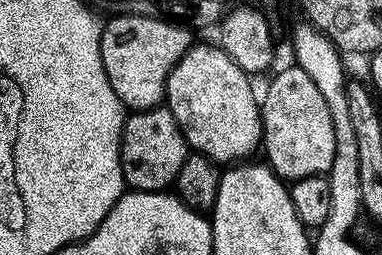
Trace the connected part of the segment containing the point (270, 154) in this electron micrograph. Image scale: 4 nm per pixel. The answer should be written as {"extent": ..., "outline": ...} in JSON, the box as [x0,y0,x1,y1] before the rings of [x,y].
{"extent":[261,67,337,182],"outline":[[[301,67],[287,68],[271,84],[271,89],[261,100],[263,113],[263,148],[267,152],[266,163],[272,172],[284,182],[298,182],[311,177],[326,177],[334,166],[337,154],[337,138],[334,137],[334,122],[329,106],[321,90]]]}

